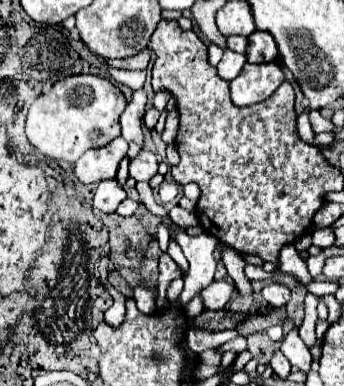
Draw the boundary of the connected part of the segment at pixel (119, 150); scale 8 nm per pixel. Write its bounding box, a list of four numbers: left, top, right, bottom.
[74,136,128,184]

